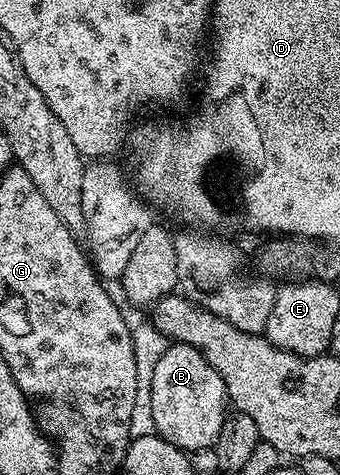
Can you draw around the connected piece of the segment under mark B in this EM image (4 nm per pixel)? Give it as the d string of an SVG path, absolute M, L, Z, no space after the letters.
M171 344L160 355L156 371L152 371L150 396L154 433L187 454L217 446L218 436L228 416L228 398L224 379L191 345Z

